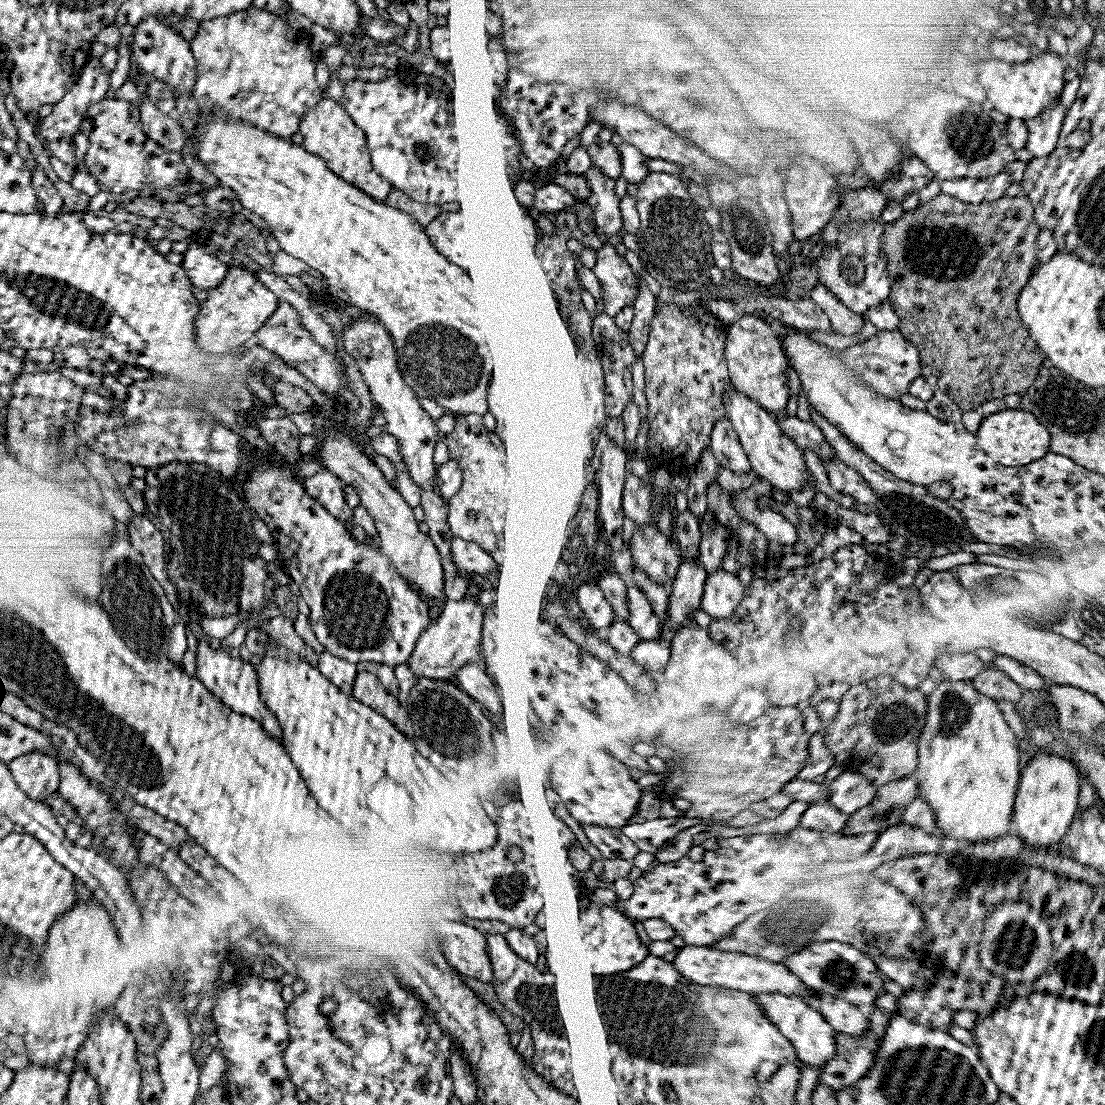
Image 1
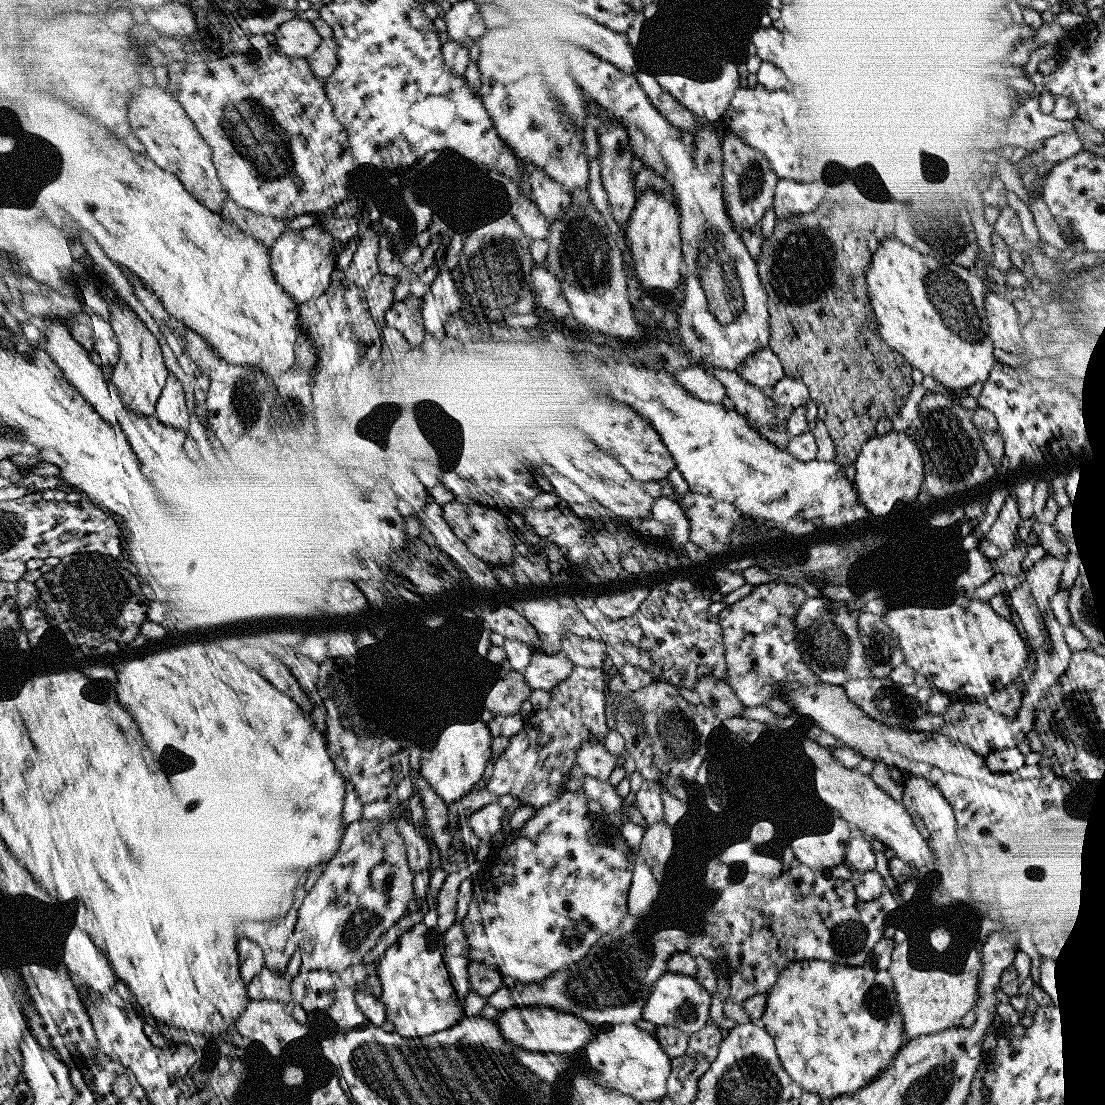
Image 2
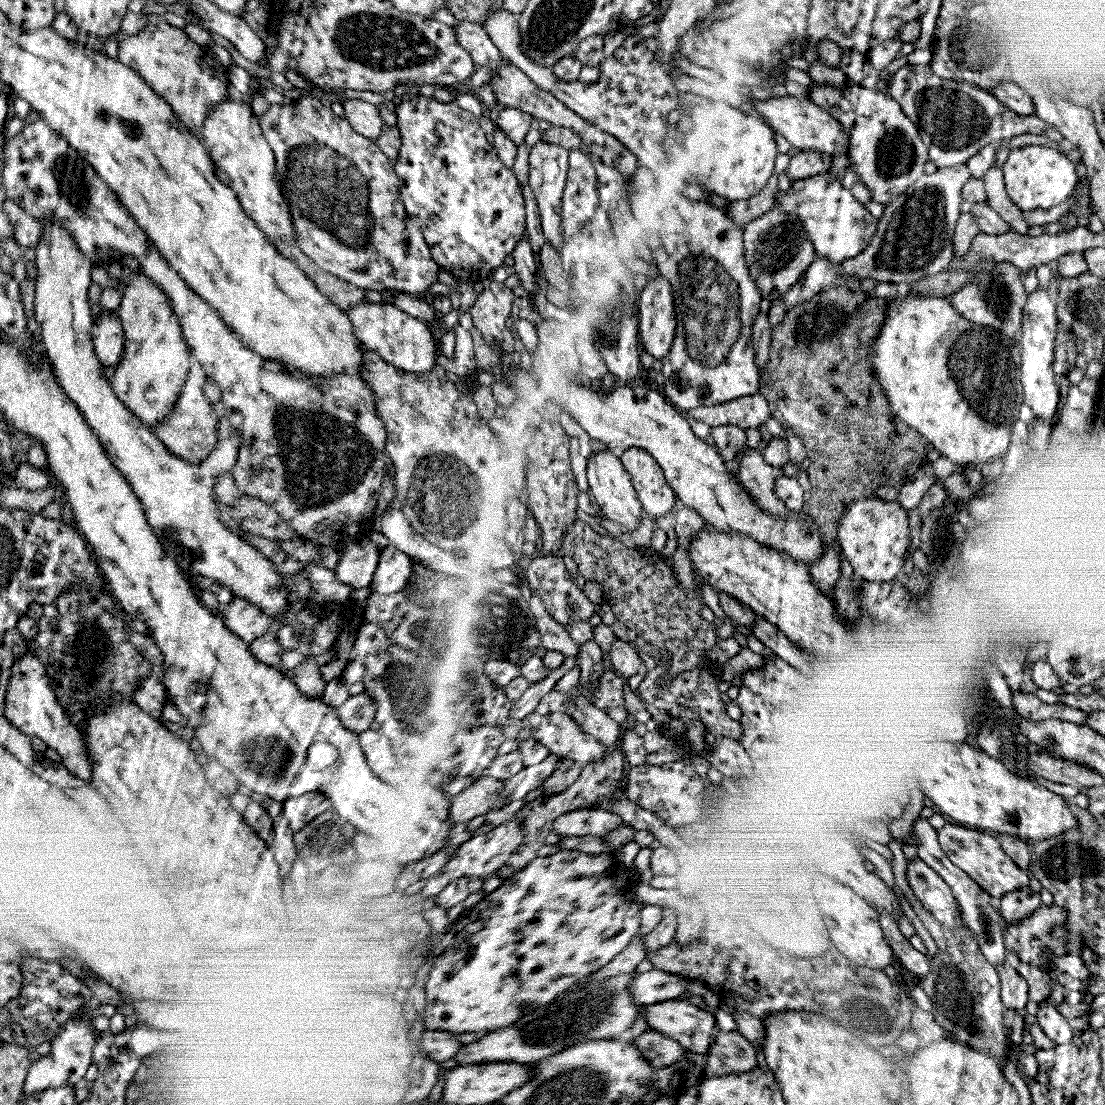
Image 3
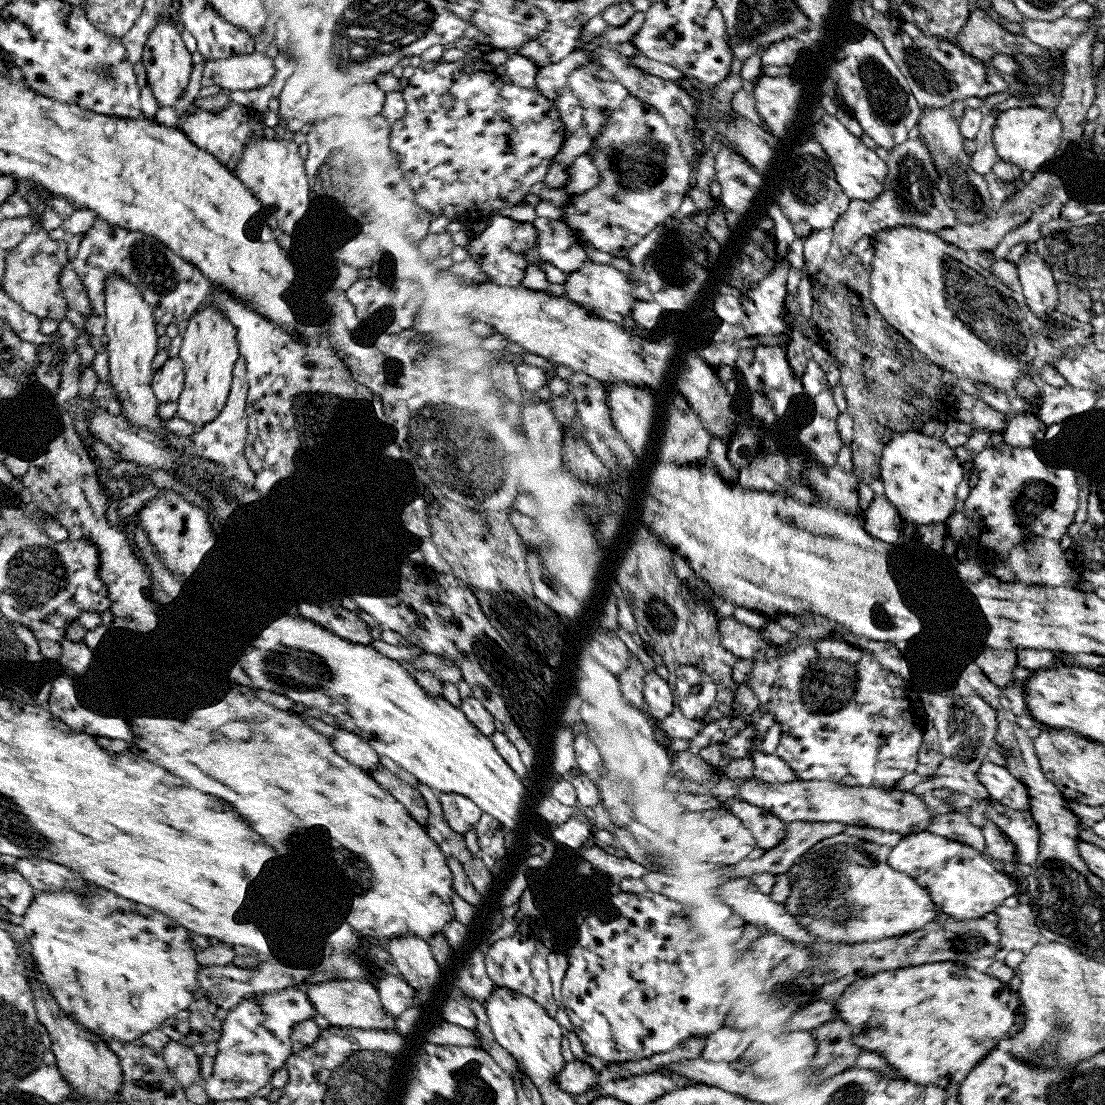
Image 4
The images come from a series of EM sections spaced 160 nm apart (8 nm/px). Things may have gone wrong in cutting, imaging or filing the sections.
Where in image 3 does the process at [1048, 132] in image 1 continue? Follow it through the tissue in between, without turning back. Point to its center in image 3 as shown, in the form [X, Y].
[888, 154]

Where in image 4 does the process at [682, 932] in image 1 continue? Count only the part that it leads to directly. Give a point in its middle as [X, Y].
[641, 977]

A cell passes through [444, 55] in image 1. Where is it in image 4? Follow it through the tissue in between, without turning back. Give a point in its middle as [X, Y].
[366, 100]

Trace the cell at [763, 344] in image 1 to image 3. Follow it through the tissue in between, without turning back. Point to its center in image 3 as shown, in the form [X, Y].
[654, 494]

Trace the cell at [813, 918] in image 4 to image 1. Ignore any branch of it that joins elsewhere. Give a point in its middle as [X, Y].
[966, 757]

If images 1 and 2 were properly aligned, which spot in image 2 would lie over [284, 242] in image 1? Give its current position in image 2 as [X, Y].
[157, 301]

